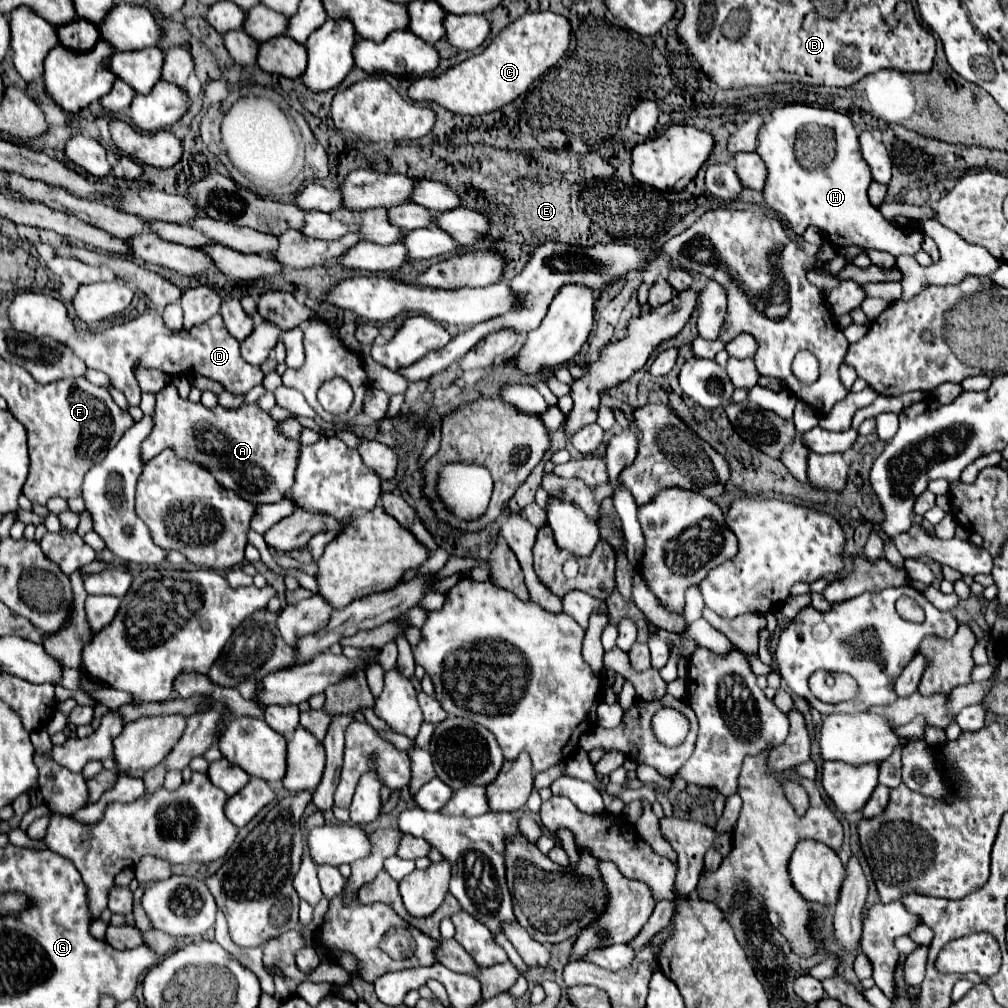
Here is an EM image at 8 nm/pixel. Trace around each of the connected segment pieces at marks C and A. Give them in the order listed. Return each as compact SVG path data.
M528 12L520 18L516 18L512 24L508 24L498 36L492 38L490 46L478 54L472 56L452 68L448 68L446 72L438 74L438 76L422 76L418 78L410 88L408 88L408 96L414 102L438 102L440 106L444 106L446 110L454 112L454 114L486 114L492 110L502 108L504 104L516 100L520 94L524 94L528 90L528 86L540 76L544 74L548 68L552 68L558 60L564 58L564 54L568 52L568 44L570 44L570 22L564 16L558 16L554 12Z
M168 380L166 388L156 394L154 428L140 446L140 456L142 462L148 462L162 450L172 448L176 456L206 468L220 486L232 488L238 496L258 504L280 502L288 494L288 488L292 488L298 444L284 438L276 426L278 422L268 412L262 412L258 404L240 406L238 410L206 408L200 402L182 400L174 382Z

